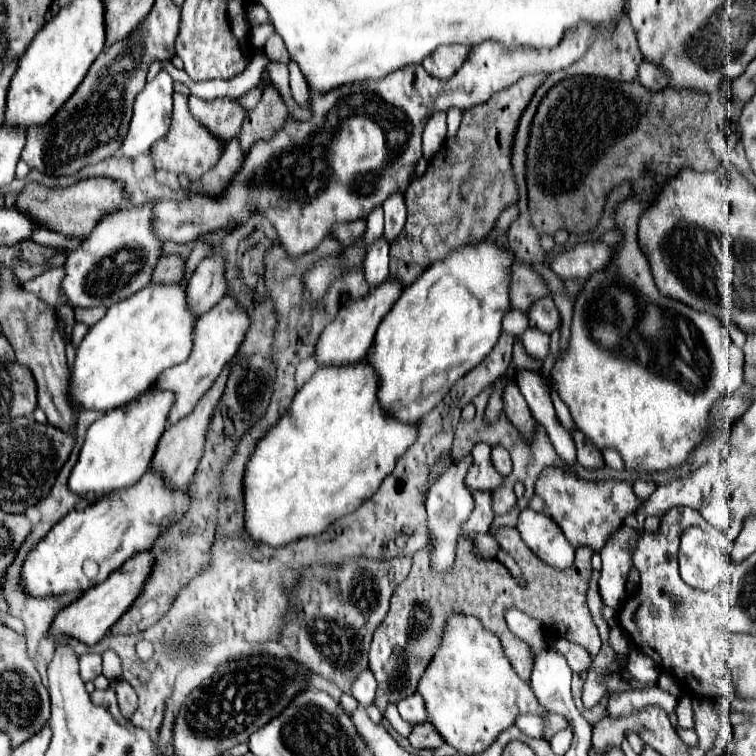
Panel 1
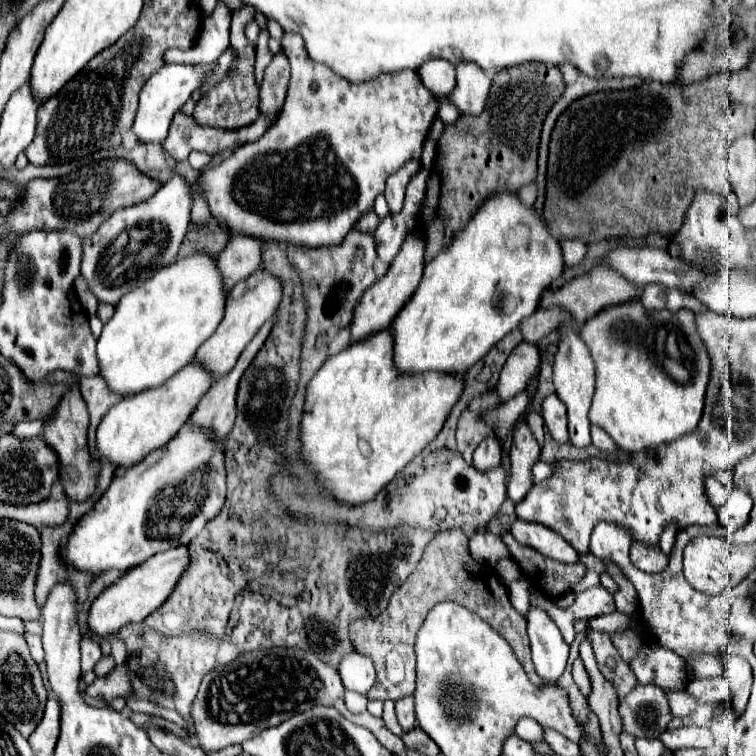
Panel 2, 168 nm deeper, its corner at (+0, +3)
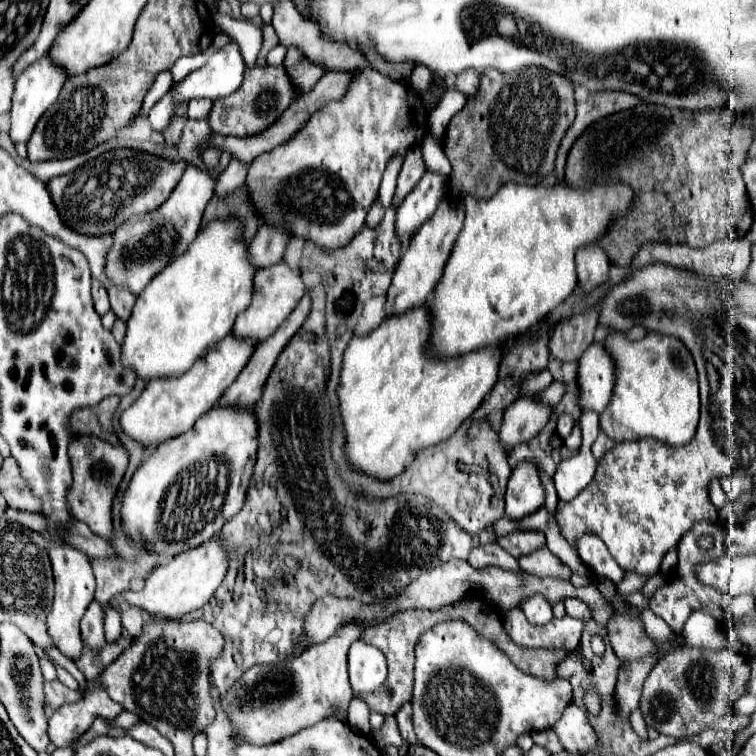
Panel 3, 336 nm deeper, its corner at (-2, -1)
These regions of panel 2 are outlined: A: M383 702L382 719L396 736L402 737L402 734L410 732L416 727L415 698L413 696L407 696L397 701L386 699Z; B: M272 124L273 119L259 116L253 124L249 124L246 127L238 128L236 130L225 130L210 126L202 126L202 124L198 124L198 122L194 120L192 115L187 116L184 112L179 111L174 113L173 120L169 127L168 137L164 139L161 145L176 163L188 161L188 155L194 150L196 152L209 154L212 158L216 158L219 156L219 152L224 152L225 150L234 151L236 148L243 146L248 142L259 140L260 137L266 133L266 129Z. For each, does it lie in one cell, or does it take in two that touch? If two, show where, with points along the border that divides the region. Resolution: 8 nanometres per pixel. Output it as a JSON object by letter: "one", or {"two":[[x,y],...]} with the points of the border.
{"A":{"two":[[395,701],[394,712],[396,719],[404,732]]},"B":"one"}

